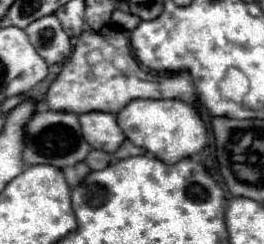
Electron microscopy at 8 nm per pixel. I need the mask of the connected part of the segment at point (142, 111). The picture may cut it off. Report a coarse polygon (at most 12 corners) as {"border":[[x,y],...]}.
{"border":[[133,100],[117,122],[165,164],[207,144],[199,112],[181,100]]}

